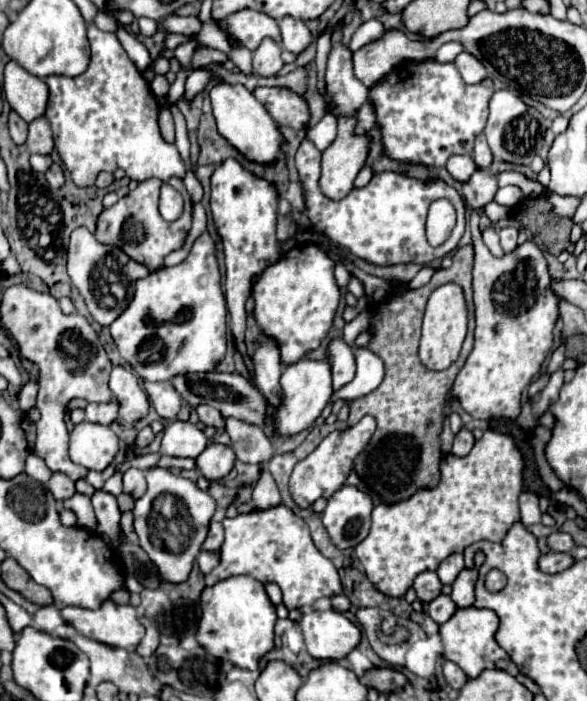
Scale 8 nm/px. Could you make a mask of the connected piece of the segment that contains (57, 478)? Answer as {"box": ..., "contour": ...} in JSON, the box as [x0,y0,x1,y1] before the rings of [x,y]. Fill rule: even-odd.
{"box":[47,472,75,502],"contour":[[[55,472],[51,476],[51,480],[47,482],[47,490],[55,496],[55,500],[61,502],[61,500],[67,500],[75,494],[75,482],[69,476],[65,476],[61,472]]]}

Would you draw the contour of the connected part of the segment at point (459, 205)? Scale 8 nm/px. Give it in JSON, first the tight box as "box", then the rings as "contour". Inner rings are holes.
{"box":[297,140,465,266],"contour":[[[307,140],[297,150],[297,170],[303,184],[307,216],[311,224],[327,234],[333,242],[347,248],[351,254],[377,264],[377,266],[391,266],[391,264],[429,264],[435,258],[443,258],[449,254],[461,240],[465,232],[465,202],[459,192],[447,186],[441,180],[433,180],[425,184],[415,178],[405,178],[395,172],[375,174],[373,180],[365,188],[353,188],[343,200],[335,202],[321,194],[319,190],[319,158],[321,152]],[[447,198],[457,210],[457,224],[451,236],[439,246],[433,248],[425,236],[425,220],[429,204]]]}

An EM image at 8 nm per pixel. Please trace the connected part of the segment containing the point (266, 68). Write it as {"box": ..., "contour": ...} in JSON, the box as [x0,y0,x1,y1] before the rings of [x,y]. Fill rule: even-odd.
{"box":[253,38,283,76],"contour":[[[265,38],[261,46],[253,52],[253,74],[257,76],[275,76],[283,68],[281,46],[271,38]]]}

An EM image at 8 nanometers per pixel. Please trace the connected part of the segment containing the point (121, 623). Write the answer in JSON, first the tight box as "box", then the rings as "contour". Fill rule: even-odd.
{"box":[61,600,145,650],"contour":[[[105,600],[97,610],[87,610],[87,608],[77,608],[77,606],[67,606],[61,610],[61,616],[67,624],[71,624],[79,634],[93,638],[101,644],[113,646],[113,648],[125,648],[125,650],[135,650],[137,644],[141,642],[145,628],[137,620],[135,608],[131,604],[115,604],[113,600]]]}

